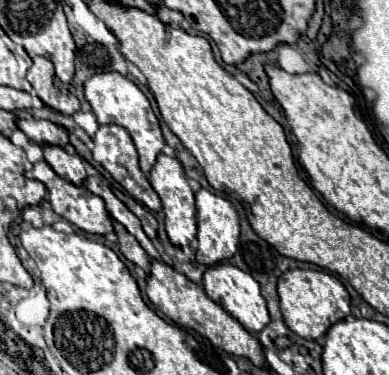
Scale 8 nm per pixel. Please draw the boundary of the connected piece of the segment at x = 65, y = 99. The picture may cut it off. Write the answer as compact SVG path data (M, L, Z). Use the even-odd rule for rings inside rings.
M33 57L33 65L27 71L27 81L33 85L37 97L61 115L73 115L79 111L79 99L67 91L57 79L53 63L45 57Z

